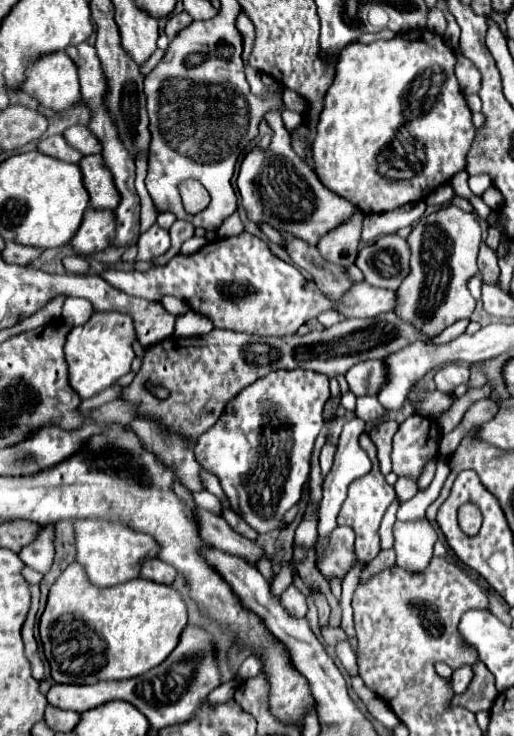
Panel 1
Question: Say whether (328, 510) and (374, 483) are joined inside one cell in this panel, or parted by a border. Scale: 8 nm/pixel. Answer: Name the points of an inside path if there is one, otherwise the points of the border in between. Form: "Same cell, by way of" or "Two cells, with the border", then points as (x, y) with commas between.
Two cells, with the border (337, 526), (337, 516), (346, 500), (349, 486), (356, 479), (362, 478), (372, 470), (372, 462), (359, 444), (359, 436), (364, 432)

